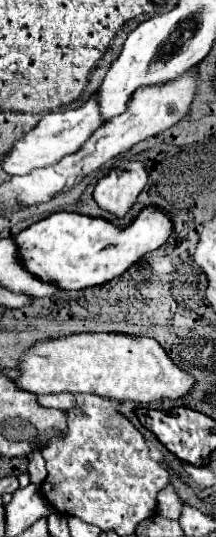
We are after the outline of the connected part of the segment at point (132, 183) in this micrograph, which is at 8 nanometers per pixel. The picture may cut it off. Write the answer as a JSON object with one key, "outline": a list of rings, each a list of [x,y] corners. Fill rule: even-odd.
{"outline":[[[124,162],[108,176],[98,180],[94,188],[94,200],[104,212],[124,218],[146,186],[146,178],[148,174],[142,162]]]}

